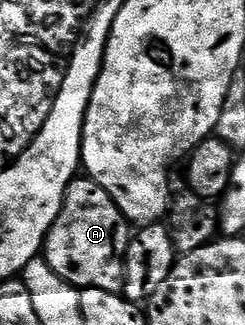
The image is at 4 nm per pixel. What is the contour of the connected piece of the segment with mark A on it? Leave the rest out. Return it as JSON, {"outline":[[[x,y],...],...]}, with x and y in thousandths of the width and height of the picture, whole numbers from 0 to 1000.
{"outline":[[[310,545],[273,575],[249,655],[233,655],[233,680],[216,680],[192,720],[184,794],[233,852],[306,883],[490,902],[539,720],[539,689],[522,686],[494,643],[478,643],[461,606],[363,545]]]}

